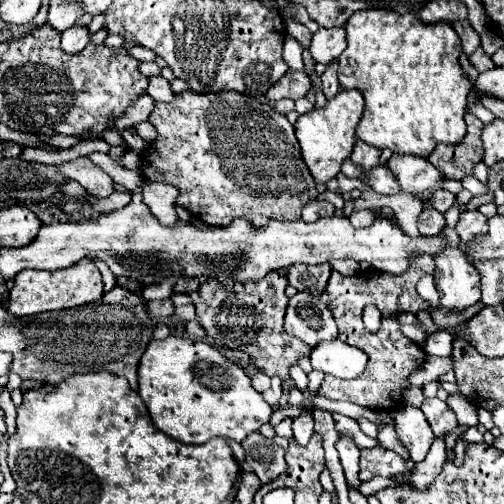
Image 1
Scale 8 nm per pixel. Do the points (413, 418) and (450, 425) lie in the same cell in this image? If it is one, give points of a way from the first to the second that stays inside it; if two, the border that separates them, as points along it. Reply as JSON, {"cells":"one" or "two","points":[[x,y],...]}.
{"cells":"two","points":[[420,407],[420,410],[422,410],[424,416],[426,416],[426,420],[428,420],[430,426],[432,427],[435,439]]}

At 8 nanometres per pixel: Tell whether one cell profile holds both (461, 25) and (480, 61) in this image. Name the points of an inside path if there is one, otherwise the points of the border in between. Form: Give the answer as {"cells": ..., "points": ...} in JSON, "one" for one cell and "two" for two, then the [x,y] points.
{"cells":"two","points":[[469,57],[472,54],[474,54],[474,52],[476,52],[476,50],[479,47],[481,47]]}

